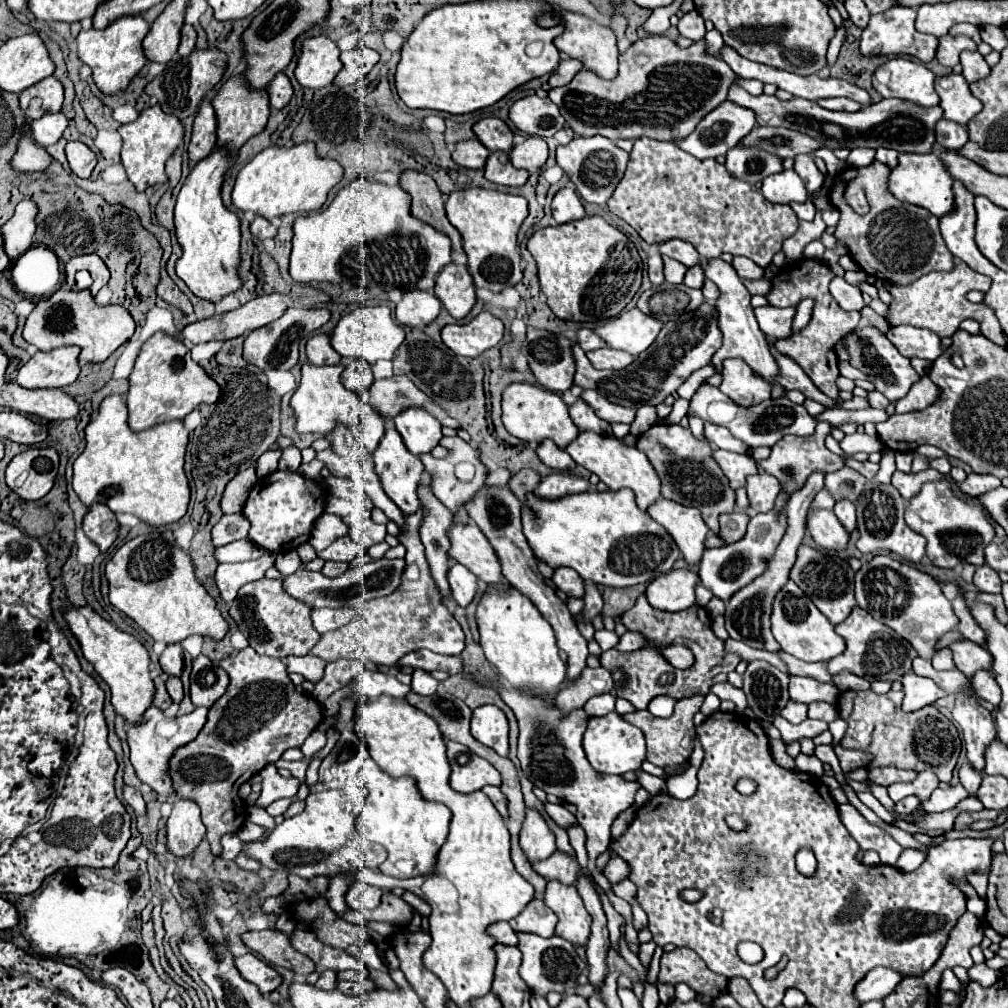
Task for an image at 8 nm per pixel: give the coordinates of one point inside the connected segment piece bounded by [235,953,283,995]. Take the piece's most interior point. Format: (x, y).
(252, 968)

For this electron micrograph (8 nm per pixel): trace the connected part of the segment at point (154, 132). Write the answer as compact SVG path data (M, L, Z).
M159 105L145 107L135 121L119 127L119 135L123 139L121 161L127 171L129 181L137 187L137 191L145 191L147 187L157 185L157 183L167 183L165 161L171 157L171 153L183 141L183 127L181 127L179 119L165 113Z

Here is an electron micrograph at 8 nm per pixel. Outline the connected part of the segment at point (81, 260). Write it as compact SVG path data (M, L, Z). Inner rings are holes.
M81 255L81 257L75 257L75 259L71 259L71 261L65 265L67 285L75 285L75 273L81 271L81 269L89 271L91 277L93 277L93 285L89 287L89 291L91 291L91 295L95 297L95 295L99 293L99 289L105 287L107 281L109 281L109 277L111 277L111 275L109 275L109 269L107 269L107 265L101 261L101 257L97 257L97 255Z

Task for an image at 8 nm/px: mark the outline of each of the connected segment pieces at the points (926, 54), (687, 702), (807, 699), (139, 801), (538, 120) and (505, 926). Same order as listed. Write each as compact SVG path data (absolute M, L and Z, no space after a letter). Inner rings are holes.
M895 7L879 15L871 15L869 25L863 29L859 37L859 47L863 55L911 55L923 63L935 57L937 37L923 35L915 29L915 9L911 7Z
M703 695L677 701L673 715L667 717L667 719L653 717L649 711L635 711L635 713L629 713L629 715L623 715L629 723L633 723L635 727L639 727L643 731L645 741L647 741L647 761L649 763L665 769L669 775L679 775L679 773L685 771L685 763L689 761L689 757L693 753L693 741L695 741L693 717L699 711L701 703L703 703Z
M791 677L789 683L789 697L795 703L809 705L811 701L827 701L835 703L839 697L839 691L831 683L819 683L809 677Z
M123 785L123 799L133 807L133 811L137 815L145 815L145 801L143 801L143 795L139 789Z
M529 95L515 101L509 109L509 117L519 131L543 139L553 137L559 129L565 127L565 119L551 103L551 99L541 99L537 95Z
M503 921L495 923L495 925L491 925L489 933L497 939L497 943L503 943L503 945L517 945L517 933L511 929L509 923L503 923Z

